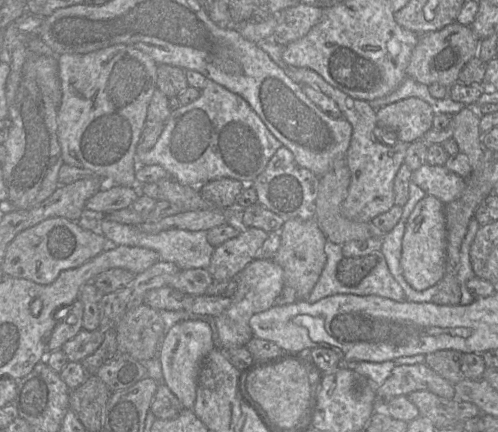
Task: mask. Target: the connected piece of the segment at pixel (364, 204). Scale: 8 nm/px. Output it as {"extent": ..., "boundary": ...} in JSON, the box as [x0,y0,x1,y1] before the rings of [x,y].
{"extent":[290,68,409,222],"boundary":[[[296,68],[290,71],[290,78],[301,86],[311,86],[333,99],[342,116],[352,126],[352,136],[346,152],[347,166],[350,171],[350,185],[341,212],[355,222],[371,222],[376,216],[387,212],[395,205],[394,179],[404,163],[409,144],[397,142],[393,146],[379,142],[374,136],[377,125],[376,110],[364,100],[354,99],[326,82],[323,77],[310,68]]]}

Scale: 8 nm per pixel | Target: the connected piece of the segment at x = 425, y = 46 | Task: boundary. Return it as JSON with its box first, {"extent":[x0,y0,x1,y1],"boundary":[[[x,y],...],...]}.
{"extent":[406,22,479,89],"boundary":[[[454,22],[441,30],[419,35],[406,69],[407,77],[429,86],[438,83],[450,89],[458,80],[464,65],[477,56],[479,40],[469,26]]]}

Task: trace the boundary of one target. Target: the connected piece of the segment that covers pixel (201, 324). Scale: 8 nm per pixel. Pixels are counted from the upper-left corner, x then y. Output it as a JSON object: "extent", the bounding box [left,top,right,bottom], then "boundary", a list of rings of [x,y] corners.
{"extent":[159,320,214,408],"boundary":[[[202,320],[179,321],[165,335],[159,353],[164,382],[178,397],[184,408],[194,408],[200,369],[205,357],[214,348],[211,327]]]}

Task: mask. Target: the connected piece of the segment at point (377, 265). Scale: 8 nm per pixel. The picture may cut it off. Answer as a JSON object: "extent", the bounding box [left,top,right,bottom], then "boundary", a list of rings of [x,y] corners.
{"extent":[307,240,406,303],"boundary":[[[330,240],[326,241],[324,250],[326,263],[319,280],[307,298],[308,302],[315,303],[322,298],[335,294],[377,295],[397,302],[406,300],[401,286],[390,273],[386,259],[380,251],[366,256],[346,258],[342,254],[342,245]]]}

